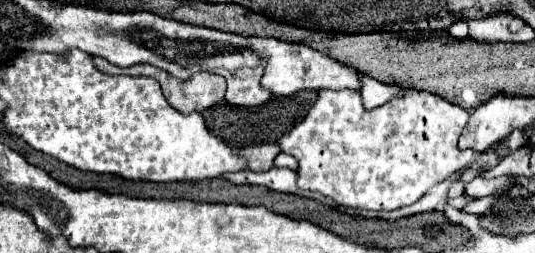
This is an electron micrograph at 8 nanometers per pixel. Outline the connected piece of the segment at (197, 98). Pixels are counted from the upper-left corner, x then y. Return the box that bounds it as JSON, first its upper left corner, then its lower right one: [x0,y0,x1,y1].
[93,58,225,114]

